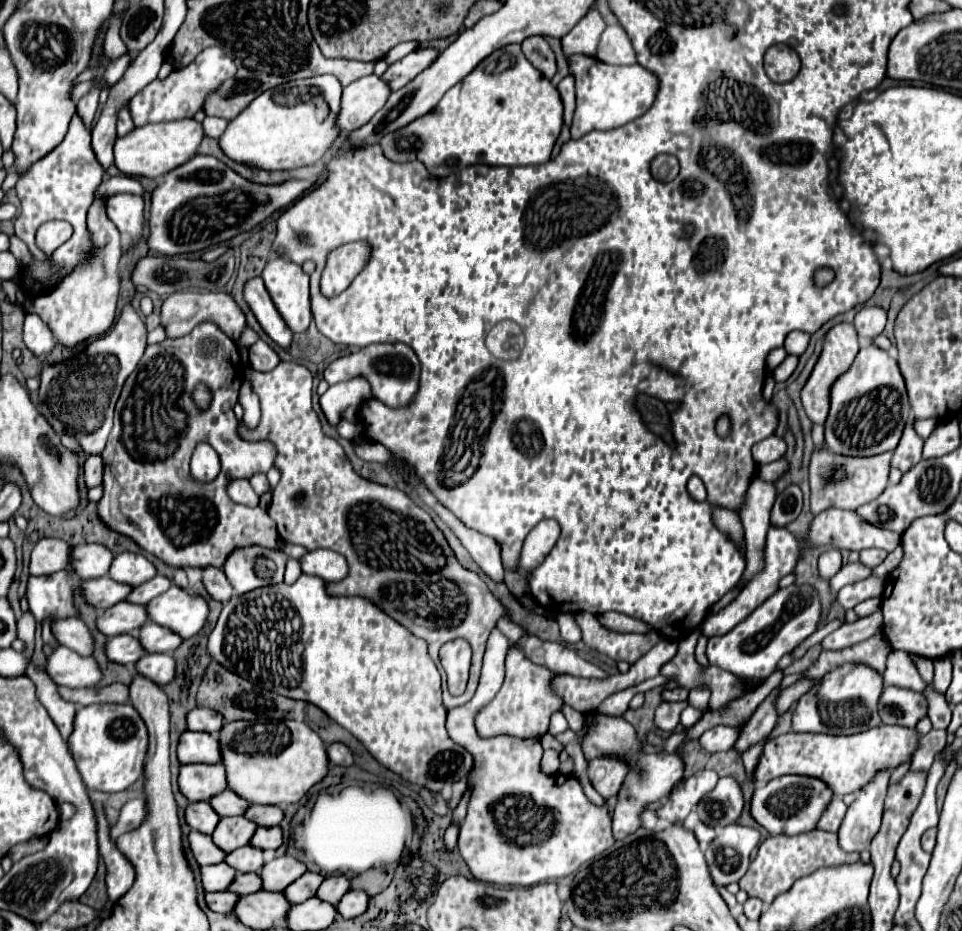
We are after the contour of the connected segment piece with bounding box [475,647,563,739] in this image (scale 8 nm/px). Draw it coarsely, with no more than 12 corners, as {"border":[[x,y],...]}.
{"border":[[507,653],[501,693],[475,719],[479,735],[541,739],[563,703],[553,671]]}

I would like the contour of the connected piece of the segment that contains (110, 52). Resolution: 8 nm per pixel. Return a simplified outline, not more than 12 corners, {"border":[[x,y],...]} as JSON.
{"border":[[119,21],[109,25],[105,51],[111,61],[127,53],[119,37]]}

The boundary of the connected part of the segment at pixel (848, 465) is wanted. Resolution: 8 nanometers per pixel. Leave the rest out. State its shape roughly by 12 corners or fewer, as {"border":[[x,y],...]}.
{"border":[[891,453],[809,461],[811,513],[877,499]]}

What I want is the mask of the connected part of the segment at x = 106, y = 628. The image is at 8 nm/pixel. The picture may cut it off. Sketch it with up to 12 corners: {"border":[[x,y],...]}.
{"border":[[117,603],[97,627],[107,637],[137,635],[149,621],[147,607]]}

